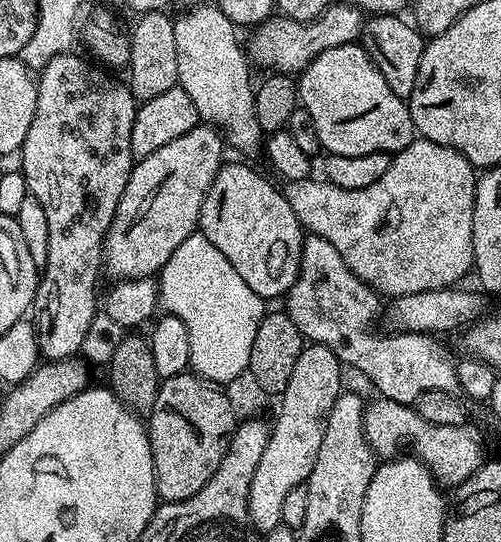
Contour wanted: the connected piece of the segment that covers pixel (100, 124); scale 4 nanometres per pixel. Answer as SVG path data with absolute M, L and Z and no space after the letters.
M68 52L54 56L38 71L37 112L21 147L21 169L27 181L27 193L45 208L45 220L49 220L47 262L41 267L33 305L39 348L47 360L76 357L95 322L95 305L101 302L99 270L101 274L104 269L103 241L109 232L109 224L113 224L121 192L125 192L133 165L131 137L137 99L126 81L114 82L106 69L88 61L78 58L75 52Z

